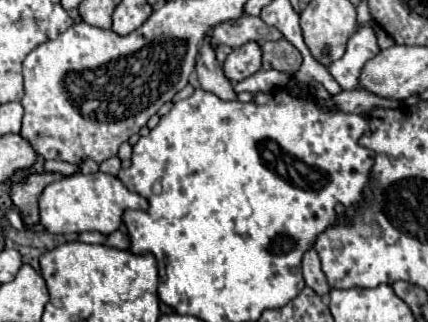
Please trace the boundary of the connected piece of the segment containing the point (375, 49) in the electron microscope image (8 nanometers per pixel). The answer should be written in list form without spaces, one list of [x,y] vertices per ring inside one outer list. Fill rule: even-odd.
[[[357,28],[357,32],[347,42],[345,56],[333,62],[329,66],[329,72],[343,90],[355,90],[363,64],[375,54],[379,54],[379,46],[373,28]]]

